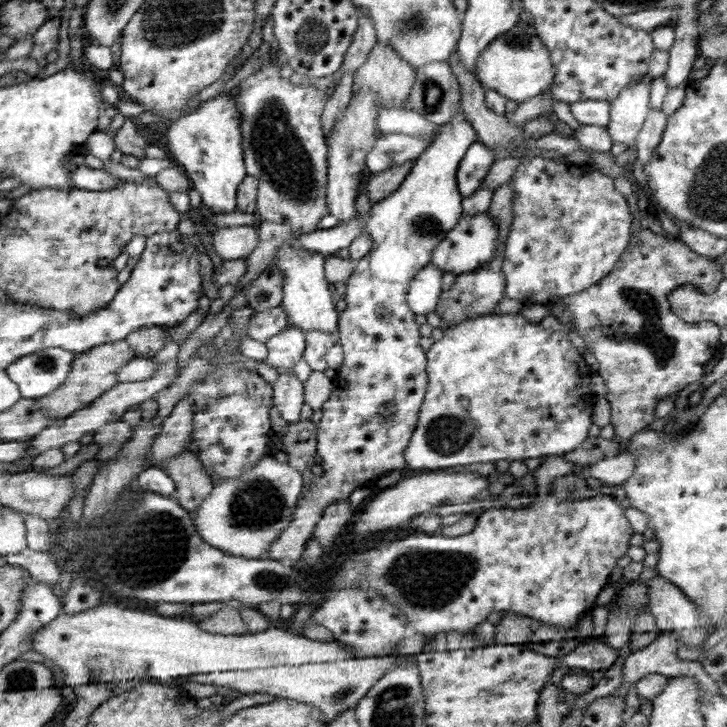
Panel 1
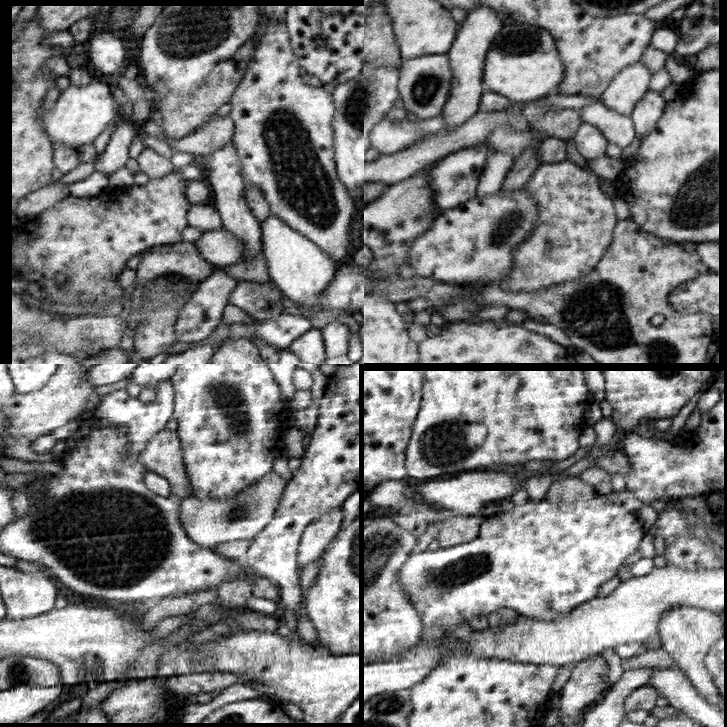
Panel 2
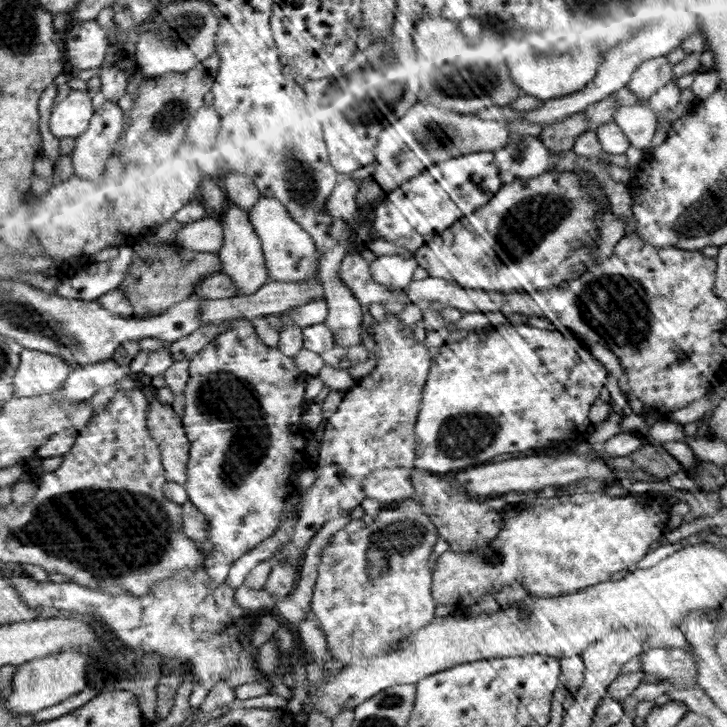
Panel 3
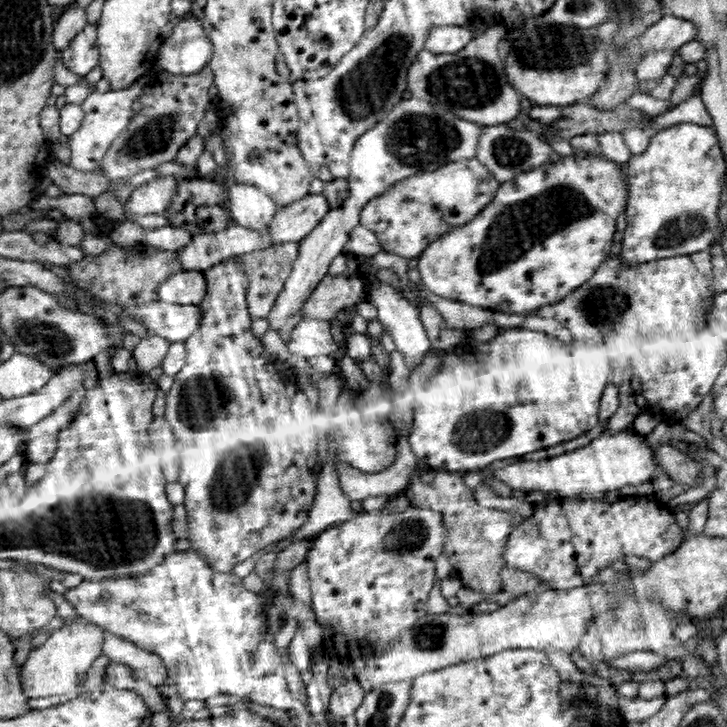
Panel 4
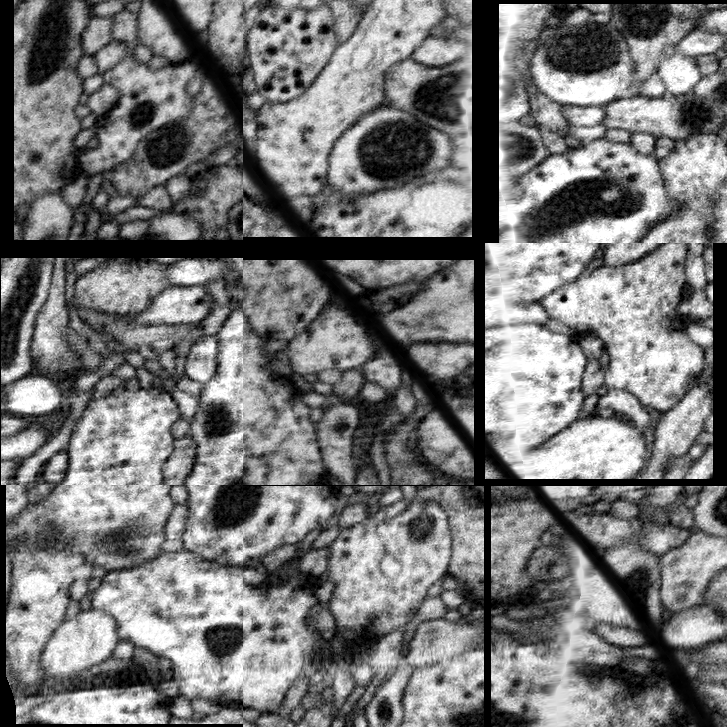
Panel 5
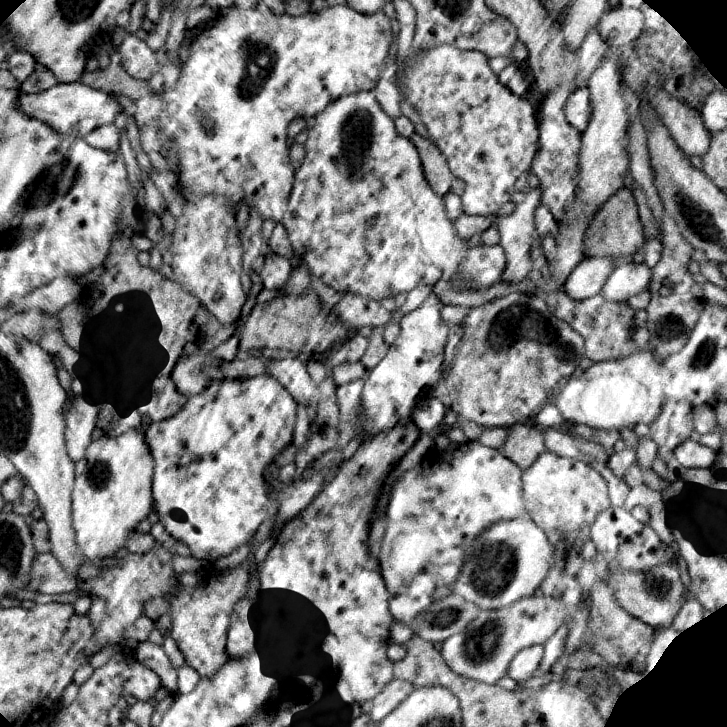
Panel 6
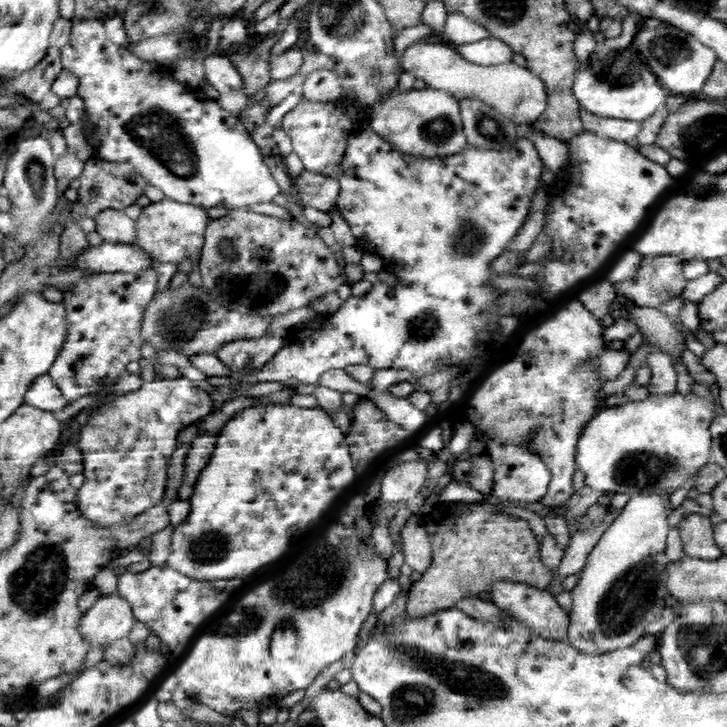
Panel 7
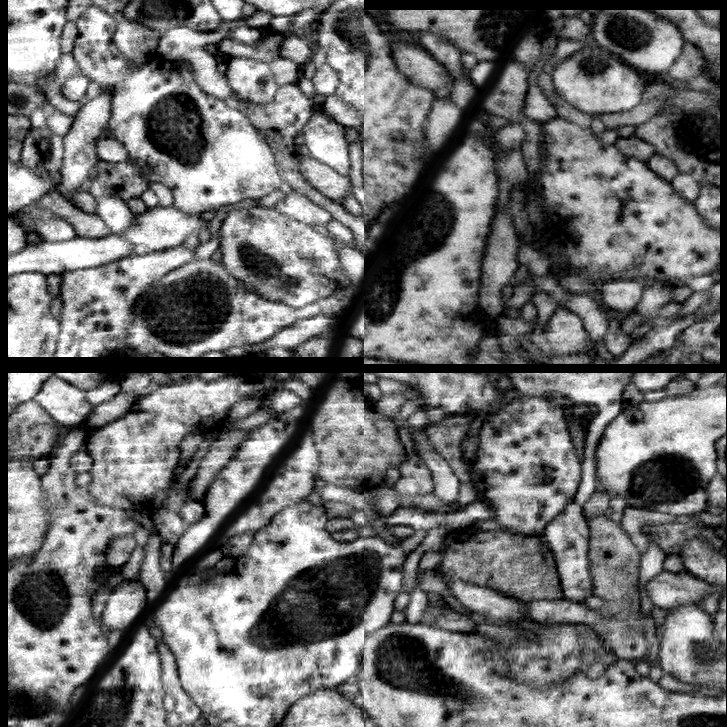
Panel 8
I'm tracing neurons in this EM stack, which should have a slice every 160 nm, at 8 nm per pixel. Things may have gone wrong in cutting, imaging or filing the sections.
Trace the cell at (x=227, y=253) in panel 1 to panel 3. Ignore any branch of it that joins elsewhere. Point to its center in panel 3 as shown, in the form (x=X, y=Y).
(x=206, y=235)

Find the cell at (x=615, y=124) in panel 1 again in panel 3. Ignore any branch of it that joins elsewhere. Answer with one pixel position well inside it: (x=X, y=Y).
(x=653, y=74)

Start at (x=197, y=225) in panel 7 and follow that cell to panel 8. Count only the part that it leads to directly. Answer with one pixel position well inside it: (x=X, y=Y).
(x=164, y=227)

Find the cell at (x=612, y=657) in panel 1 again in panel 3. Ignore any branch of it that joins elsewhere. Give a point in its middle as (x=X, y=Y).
(x=480, y=717)

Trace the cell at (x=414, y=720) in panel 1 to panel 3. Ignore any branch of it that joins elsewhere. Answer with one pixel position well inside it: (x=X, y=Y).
(x=379, y=723)

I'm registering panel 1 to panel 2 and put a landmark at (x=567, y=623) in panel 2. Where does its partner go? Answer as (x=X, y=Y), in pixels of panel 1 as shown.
(x=570, y=616)

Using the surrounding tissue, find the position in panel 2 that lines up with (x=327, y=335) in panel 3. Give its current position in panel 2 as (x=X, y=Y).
(x=331, y=343)

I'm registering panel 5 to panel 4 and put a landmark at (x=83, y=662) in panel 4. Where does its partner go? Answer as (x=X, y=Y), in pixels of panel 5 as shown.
(x=86, y=666)

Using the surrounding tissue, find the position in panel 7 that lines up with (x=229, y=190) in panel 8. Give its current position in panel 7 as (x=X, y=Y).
(x=218, y=196)

